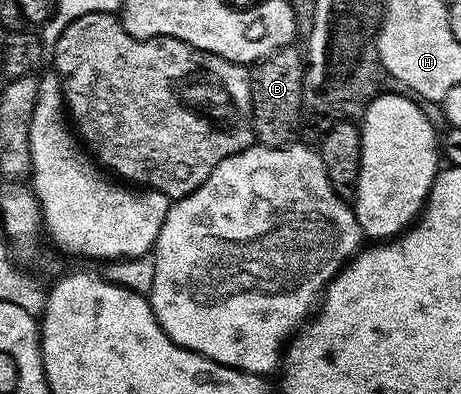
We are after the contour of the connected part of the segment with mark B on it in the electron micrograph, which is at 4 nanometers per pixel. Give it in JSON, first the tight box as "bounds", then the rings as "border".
{"bounds":[250,46,305,147],"border":[[[298,46],[281,47],[266,59],[260,59],[250,68],[251,76],[251,124],[255,126],[258,142],[265,147],[286,147],[292,142],[299,127],[299,114],[305,111],[303,101],[304,56],[299,56]]]}

